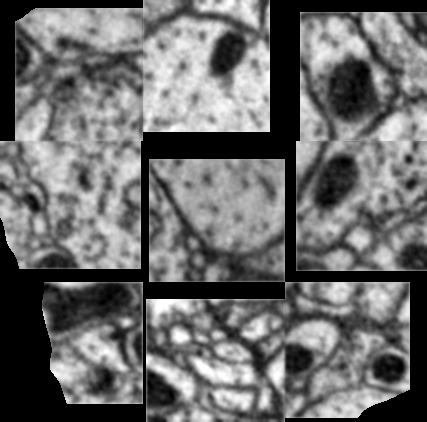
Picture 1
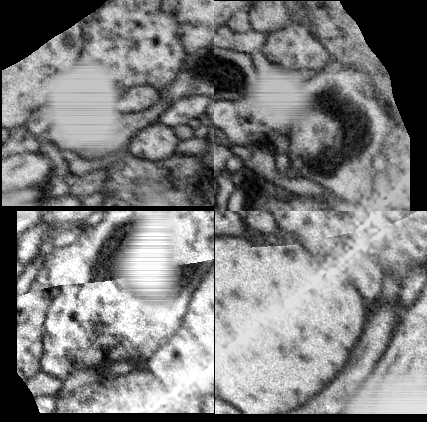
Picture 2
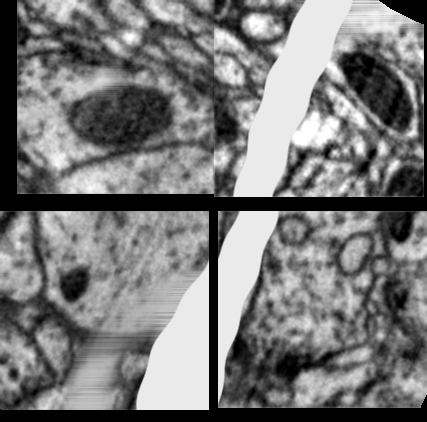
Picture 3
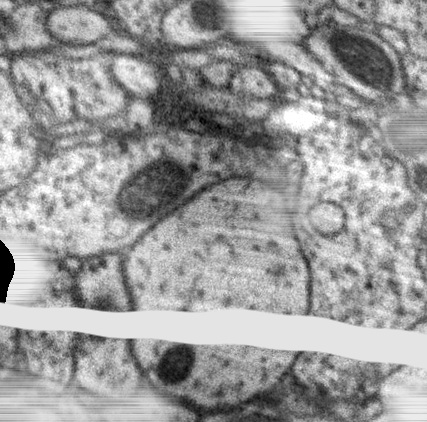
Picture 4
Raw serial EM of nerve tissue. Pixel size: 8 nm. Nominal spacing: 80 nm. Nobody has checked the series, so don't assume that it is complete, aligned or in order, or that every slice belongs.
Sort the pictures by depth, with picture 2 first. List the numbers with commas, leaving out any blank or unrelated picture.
2, 3, 4, 1

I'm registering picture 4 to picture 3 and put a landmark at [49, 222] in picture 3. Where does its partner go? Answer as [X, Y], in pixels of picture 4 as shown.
[129, 292]

